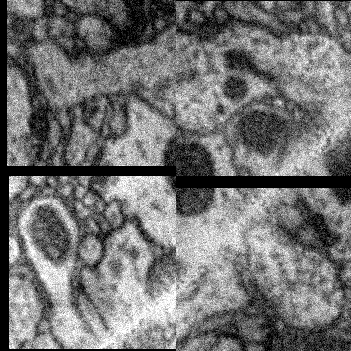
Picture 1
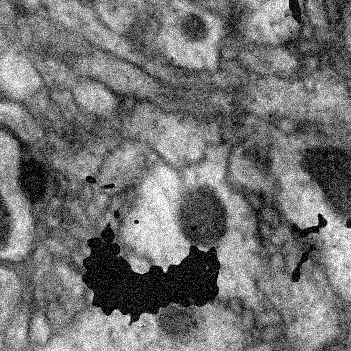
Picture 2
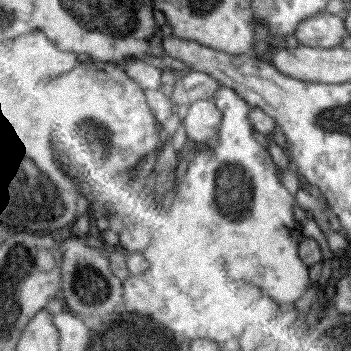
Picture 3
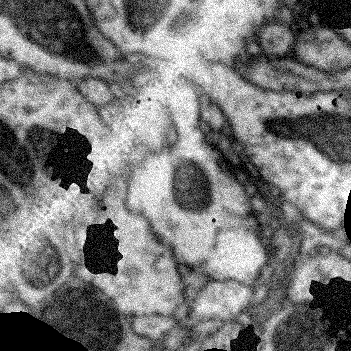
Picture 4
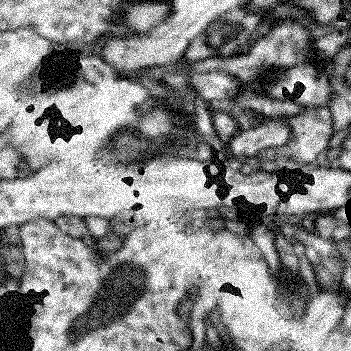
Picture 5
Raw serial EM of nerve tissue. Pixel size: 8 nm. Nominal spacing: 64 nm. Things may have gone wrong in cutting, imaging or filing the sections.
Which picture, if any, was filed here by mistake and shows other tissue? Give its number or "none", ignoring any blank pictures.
5

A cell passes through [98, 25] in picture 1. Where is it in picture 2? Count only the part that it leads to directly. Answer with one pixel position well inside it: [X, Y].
[92, 96]

